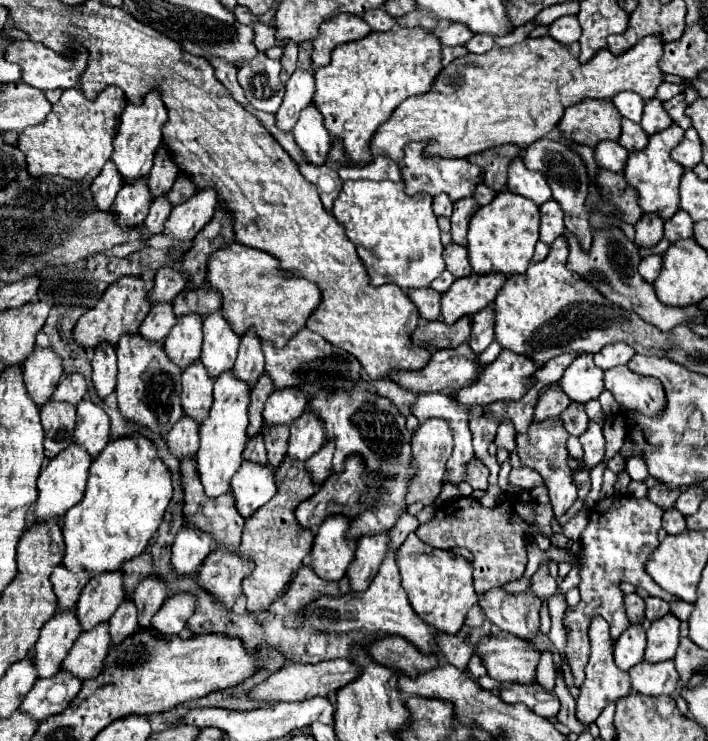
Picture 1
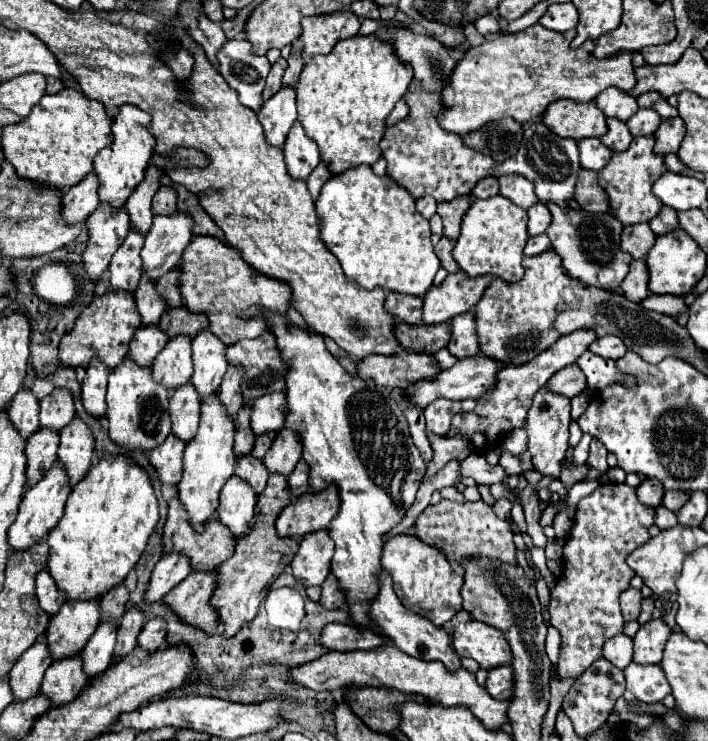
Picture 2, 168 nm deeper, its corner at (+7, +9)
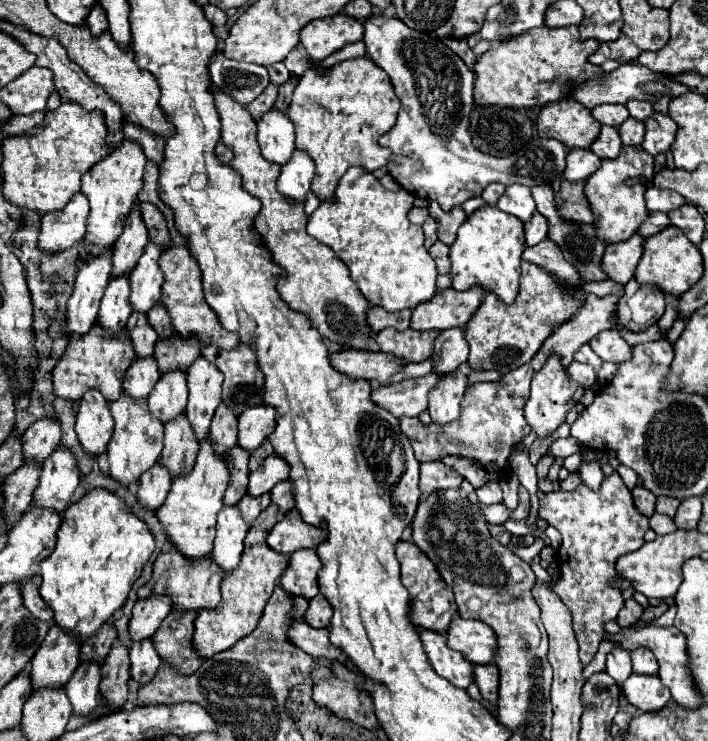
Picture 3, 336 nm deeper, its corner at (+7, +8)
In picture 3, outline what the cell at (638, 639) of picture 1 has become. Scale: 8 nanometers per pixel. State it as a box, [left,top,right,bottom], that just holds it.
[605,648,631,684]

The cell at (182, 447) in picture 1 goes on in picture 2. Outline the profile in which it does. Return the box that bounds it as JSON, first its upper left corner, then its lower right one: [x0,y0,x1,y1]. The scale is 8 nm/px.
[149,435,185,485]

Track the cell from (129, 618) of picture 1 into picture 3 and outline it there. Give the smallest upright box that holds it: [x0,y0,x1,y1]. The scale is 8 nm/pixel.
[65,662,101,718]

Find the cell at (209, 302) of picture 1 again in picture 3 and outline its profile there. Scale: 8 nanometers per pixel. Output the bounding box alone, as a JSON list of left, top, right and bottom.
[153,336,199,374]

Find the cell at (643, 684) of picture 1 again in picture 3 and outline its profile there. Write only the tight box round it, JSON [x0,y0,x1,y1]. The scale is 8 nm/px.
[621,674,671,712]

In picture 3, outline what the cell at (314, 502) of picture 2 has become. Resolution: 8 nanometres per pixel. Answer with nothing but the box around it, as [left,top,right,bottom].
[267,510,327,554]

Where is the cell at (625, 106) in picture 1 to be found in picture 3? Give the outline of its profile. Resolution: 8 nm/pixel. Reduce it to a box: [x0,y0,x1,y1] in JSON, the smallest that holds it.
[591,104,629,126]

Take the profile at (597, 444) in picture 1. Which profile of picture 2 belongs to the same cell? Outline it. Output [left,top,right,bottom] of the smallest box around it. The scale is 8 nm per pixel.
[573,435,591,465]

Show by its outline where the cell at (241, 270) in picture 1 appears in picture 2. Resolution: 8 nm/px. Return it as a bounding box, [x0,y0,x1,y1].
[181,235,291,345]

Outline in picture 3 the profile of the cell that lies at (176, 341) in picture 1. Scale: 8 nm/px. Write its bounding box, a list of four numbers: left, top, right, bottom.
[147,370,187,424]

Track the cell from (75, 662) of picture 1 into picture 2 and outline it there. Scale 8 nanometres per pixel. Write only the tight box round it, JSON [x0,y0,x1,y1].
[41,653,87,705]

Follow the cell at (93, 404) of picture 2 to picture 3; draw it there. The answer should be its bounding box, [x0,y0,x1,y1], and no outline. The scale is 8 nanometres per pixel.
[75,390,113,458]

